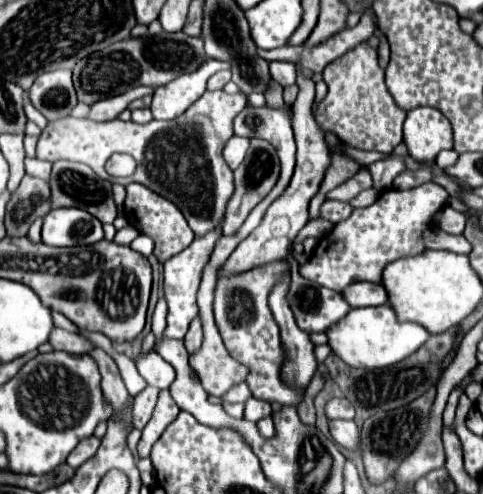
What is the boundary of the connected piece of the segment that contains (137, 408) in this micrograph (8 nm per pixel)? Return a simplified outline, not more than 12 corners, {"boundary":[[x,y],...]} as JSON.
{"boundary":[[146,387],[134,399],[133,426],[142,430],[156,407],[158,389]]}

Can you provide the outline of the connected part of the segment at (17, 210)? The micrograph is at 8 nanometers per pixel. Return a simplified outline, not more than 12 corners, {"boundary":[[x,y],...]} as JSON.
{"boundary":[[26,175],[6,207],[8,237],[46,215],[50,185]]}

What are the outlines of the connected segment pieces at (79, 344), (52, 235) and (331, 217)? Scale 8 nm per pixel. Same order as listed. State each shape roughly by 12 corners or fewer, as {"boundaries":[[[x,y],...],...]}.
{"boundaries":[[[52,329],[48,343],[74,355],[94,347],[78,333]],[[52,209],[42,241],[52,247],[94,245],[102,223],[82,209]],[[324,201],[322,219],[348,219],[350,203]]]}

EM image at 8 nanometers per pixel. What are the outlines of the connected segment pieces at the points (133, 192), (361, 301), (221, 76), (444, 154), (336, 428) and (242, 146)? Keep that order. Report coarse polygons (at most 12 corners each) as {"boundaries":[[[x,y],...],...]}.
{"boundaries":[[[130,183],[126,219],[160,263],[194,241],[172,201]],[[352,283],[342,291],[350,307],[388,303],[380,283]],[[230,71],[208,79],[208,91],[218,91],[230,81]],[[440,151],[436,165],[446,169],[456,163],[456,151]],[[330,419],[332,439],[354,449],[360,443],[354,421]],[[234,135],[224,147],[230,169],[242,163],[248,149],[246,137]]]}

